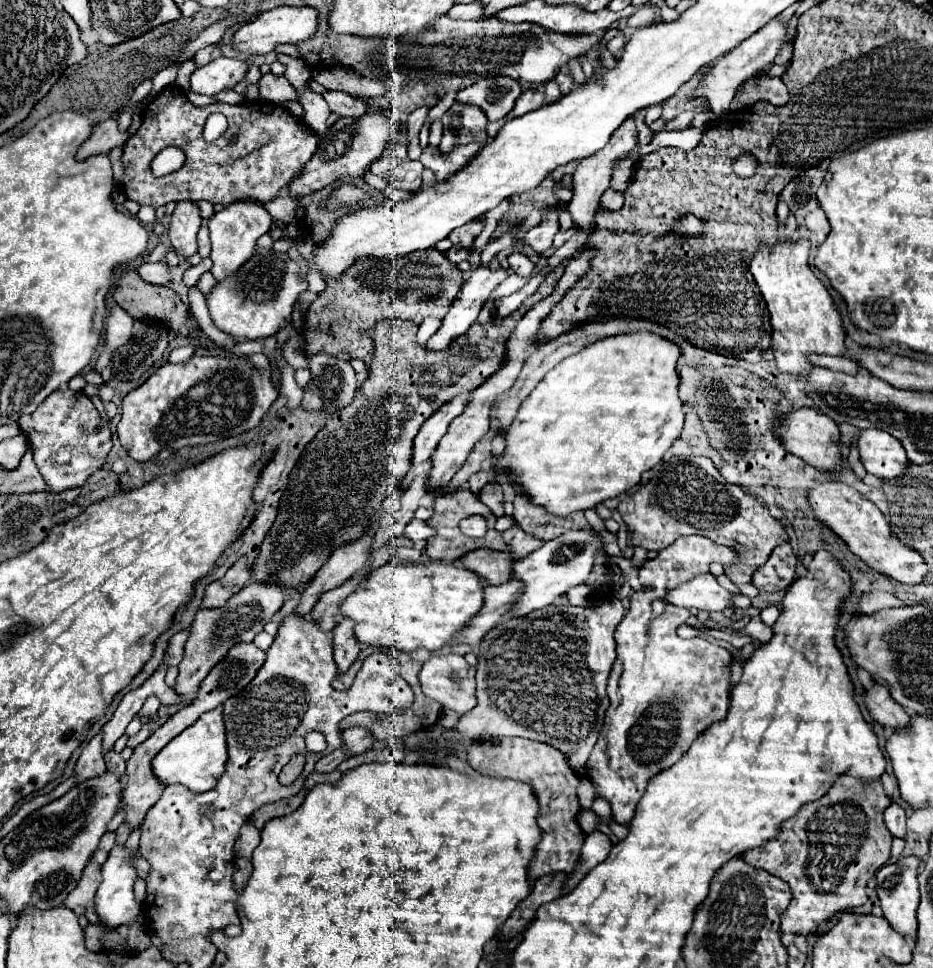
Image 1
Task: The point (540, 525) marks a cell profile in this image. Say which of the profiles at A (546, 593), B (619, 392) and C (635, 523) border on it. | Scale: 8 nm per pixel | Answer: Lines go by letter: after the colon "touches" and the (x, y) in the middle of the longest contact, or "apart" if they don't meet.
A: touches (568, 531)
B: touches (545, 510)
C: apart

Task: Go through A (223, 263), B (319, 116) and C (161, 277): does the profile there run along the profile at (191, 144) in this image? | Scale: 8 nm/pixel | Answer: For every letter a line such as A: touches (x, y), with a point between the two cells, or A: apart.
A: touches (245, 199)
B: touches (309, 126)
C: apart

